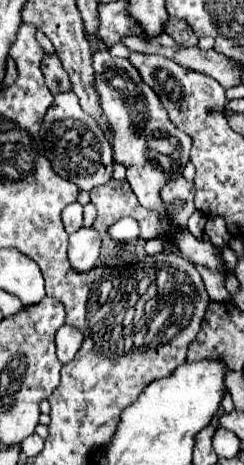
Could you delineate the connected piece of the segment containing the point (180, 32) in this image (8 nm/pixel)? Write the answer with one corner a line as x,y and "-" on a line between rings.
175,16
167,18
167,30
165,32
171,34
175,38
175,42
181,46
197,46
197,38
195,38
193,30
189,28
189,24
175,18

